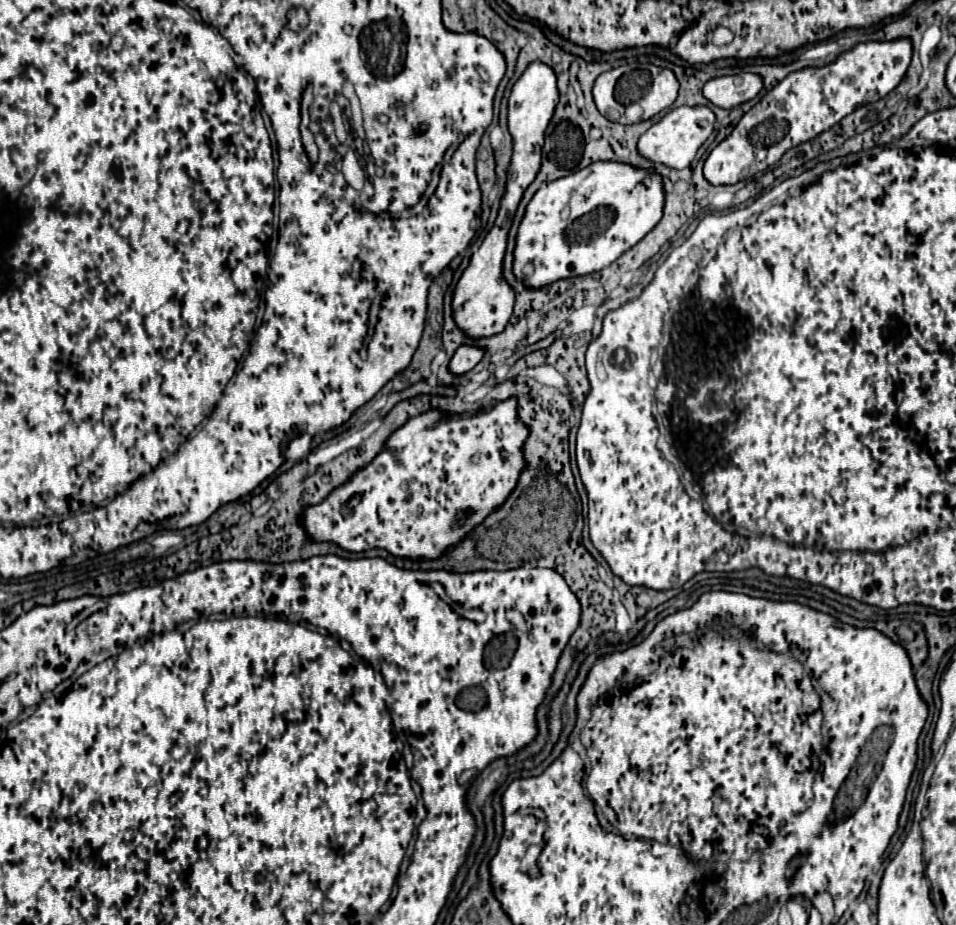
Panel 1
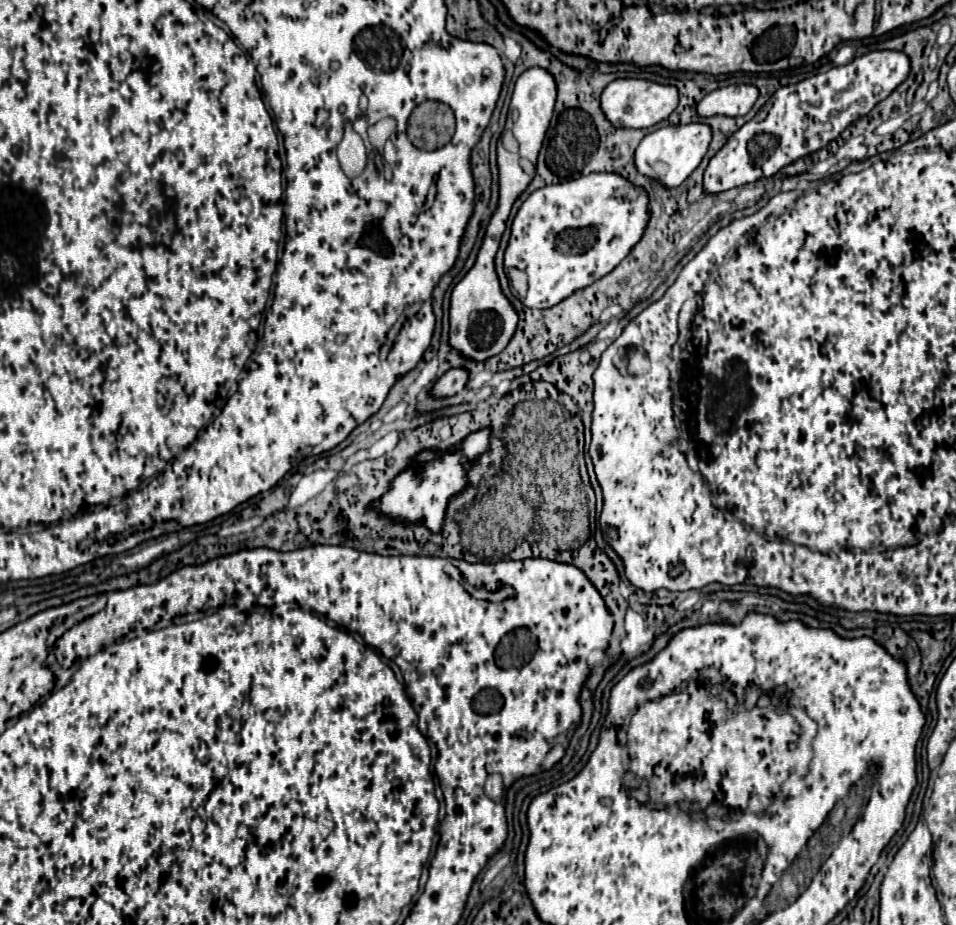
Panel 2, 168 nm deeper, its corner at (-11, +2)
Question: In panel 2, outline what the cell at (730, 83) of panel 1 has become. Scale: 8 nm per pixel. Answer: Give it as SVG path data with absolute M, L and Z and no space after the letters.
M752 84L724 86L704 96L704 100L698 104L698 114L700 116L714 116L714 114L744 116L754 106L756 98L758 98L758 88Z

